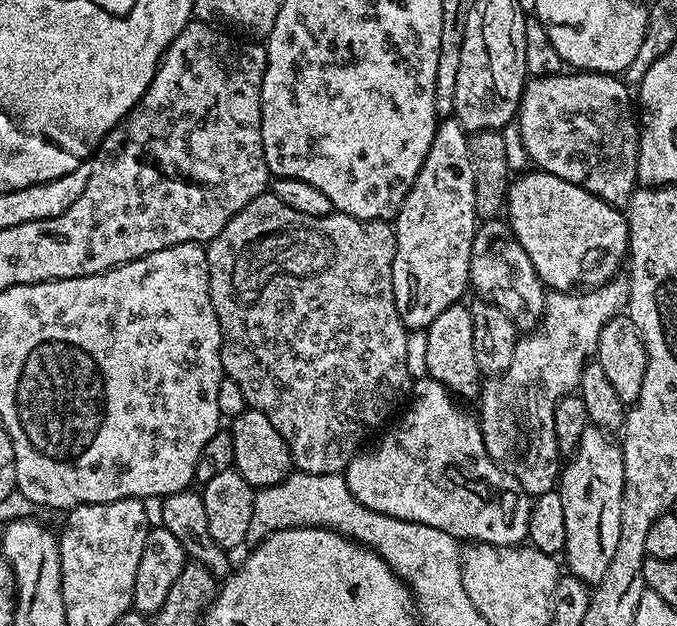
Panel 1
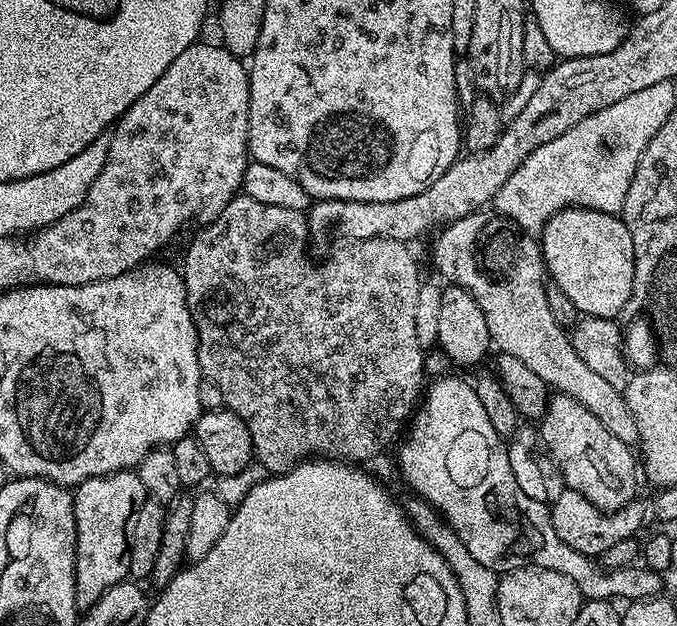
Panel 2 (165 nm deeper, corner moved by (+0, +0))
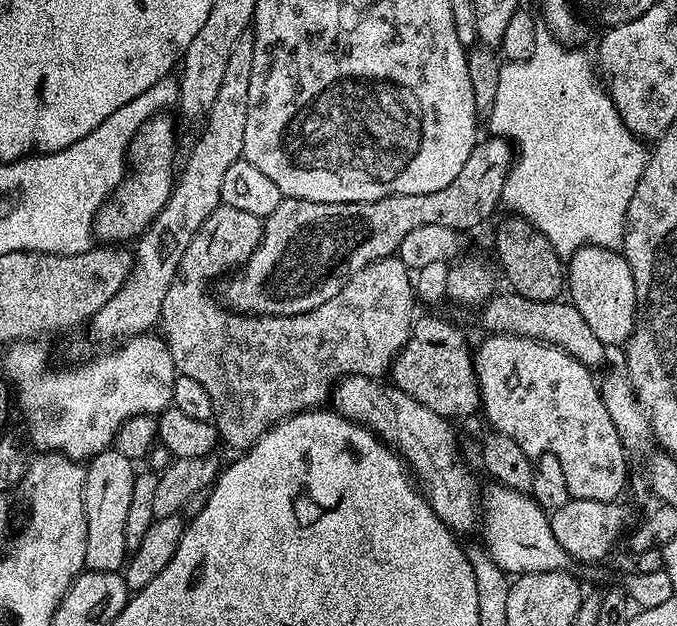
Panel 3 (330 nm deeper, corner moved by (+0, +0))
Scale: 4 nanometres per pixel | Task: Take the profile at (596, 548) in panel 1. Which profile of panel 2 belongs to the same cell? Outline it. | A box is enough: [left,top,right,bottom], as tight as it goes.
[538,395,638,513]

